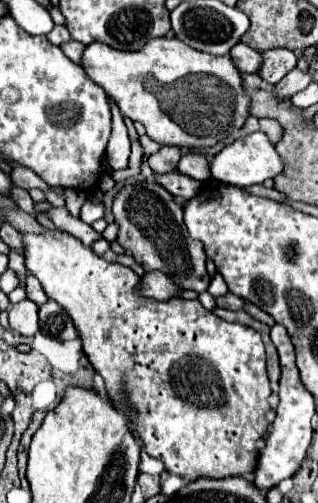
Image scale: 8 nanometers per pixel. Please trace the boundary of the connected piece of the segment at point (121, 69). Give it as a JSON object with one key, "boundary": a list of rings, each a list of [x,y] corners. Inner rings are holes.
{"boundary":[[[168,37],[150,39],[140,51],[118,51],[104,43],[90,43],[82,57],[82,69],[98,83],[120,107],[122,115],[140,121],[146,127],[146,135],[168,147],[212,147],[222,141],[228,129],[244,127],[250,117],[250,97],[242,85],[242,73],[230,55],[210,55],[190,45]]]}

